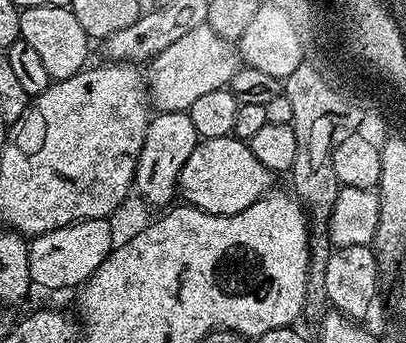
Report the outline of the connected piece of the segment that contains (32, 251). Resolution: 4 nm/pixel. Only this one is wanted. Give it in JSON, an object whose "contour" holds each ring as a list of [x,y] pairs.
{"contour":[[[107,219],[79,220],[58,230],[35,237],[28,246],[28,265],[33,285],[40,288],[72,288],[83,285],[85,280],[102,266],[102,262],[112,252],[112,228]]]}

